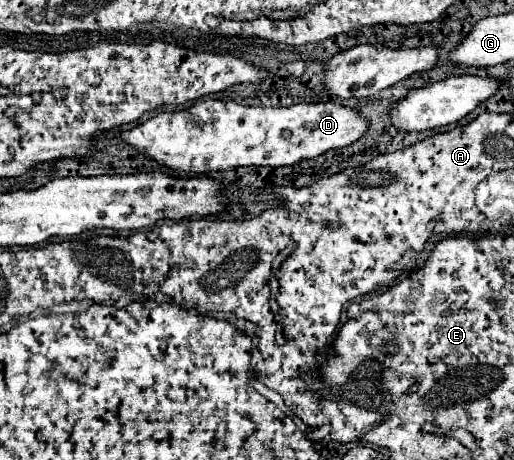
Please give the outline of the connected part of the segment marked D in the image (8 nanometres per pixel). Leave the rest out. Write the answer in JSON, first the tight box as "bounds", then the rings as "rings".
{"bounds":[121,98,367,174],"rings":[[[207,98],[187,110],[159,112],[143,124],[121,132],[121,140],[155,160],[183,174],[207,174],[237,166],[291,166],[299,160],[315,158],[327,150],[349,146],[367,130],[367,122],[353,108],[333,102],[295,104],[289,108],[241,106]]]}

